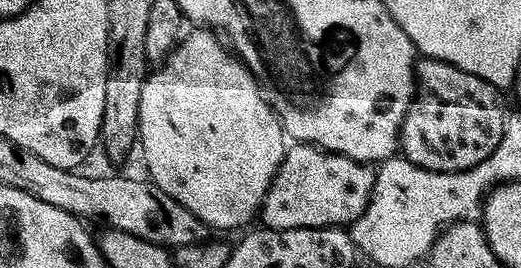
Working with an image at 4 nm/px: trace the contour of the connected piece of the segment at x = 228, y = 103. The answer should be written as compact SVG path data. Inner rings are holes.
M210 28L192 31L184 33L143 82L137 142L140 147L143 145L143 162L151 173L150 181L161 192L189 208L208 228L231 230L260 213L267 190L283 162L285 131L259 82L228 49L224 39Z

